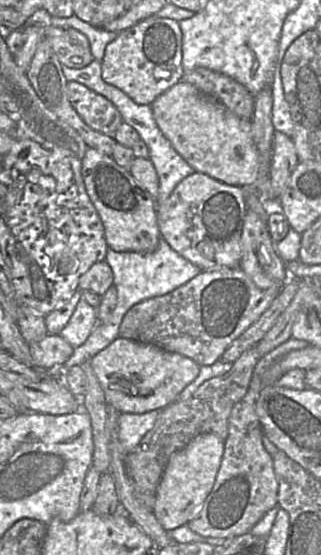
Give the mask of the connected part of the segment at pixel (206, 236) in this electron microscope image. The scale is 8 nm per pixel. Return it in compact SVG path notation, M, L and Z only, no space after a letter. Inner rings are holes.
M194 172L157 206L161 238L202 271L240 267L241 235L247 212L244 189Z

